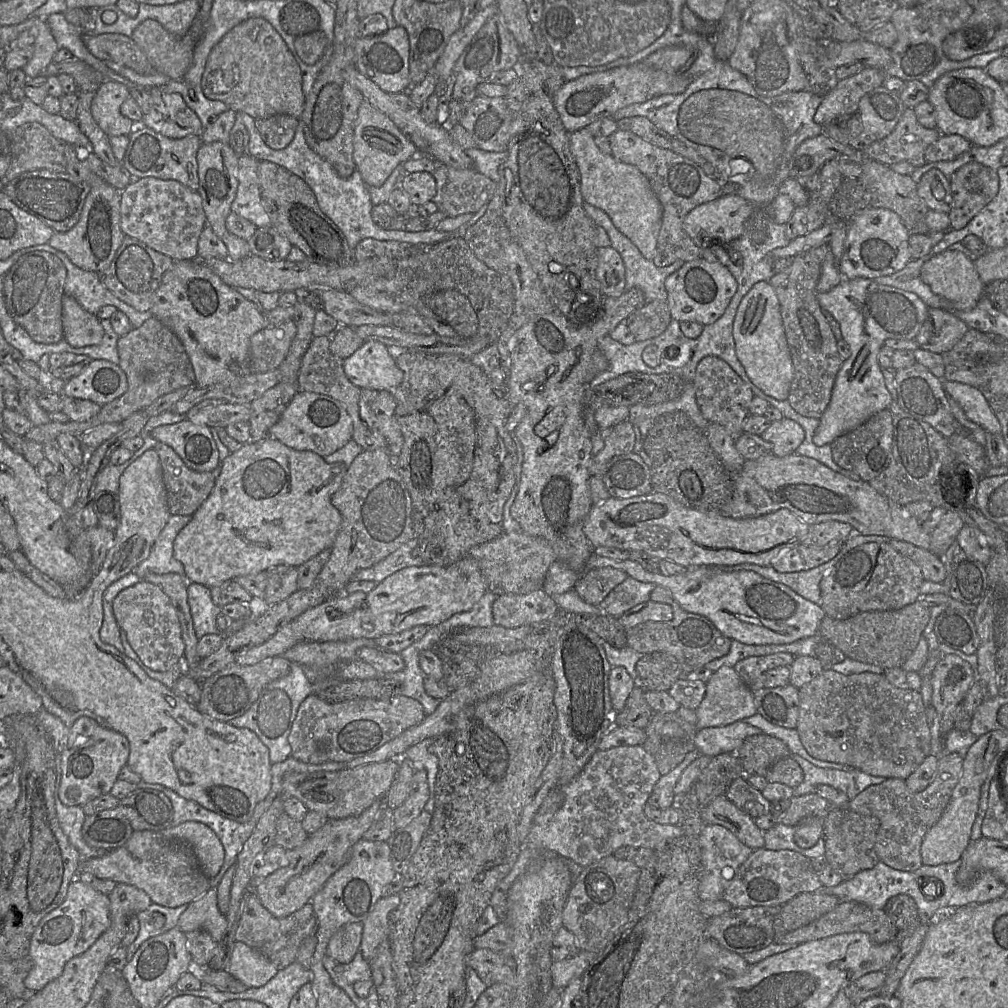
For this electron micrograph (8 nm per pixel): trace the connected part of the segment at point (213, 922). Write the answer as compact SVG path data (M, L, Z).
M210 888L204 895L189 903L179 918L178 927L184 933L206 930L216 942L220 942L226 933L228 921L218 908L217 888Z

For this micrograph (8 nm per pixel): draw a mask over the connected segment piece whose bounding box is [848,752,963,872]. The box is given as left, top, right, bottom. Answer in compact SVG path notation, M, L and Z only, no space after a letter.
M943 752L938 756L936 774L930 784L921 792L912 793L905 781L899 778L887 778L884 782L871 785L850 800L848 808L854 812L874 816L879 820L879 829L875 837L874 852L878 860L898 871L914 872L922 866L921 843L923 836L941 817L946 808L952 791L957 784L962 771L963 757L958 753Z

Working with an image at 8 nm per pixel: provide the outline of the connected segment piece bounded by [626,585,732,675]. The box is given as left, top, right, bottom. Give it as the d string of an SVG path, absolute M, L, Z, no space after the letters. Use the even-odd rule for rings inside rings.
M657 585L651 592L649 601L671 606L673 618L666 622L643 622L626 630L628 647L642 654L665 652L671 655L680 664L683 675L703 668L710 661L729 652L732 640L725 637L708 618L684 611L668 589Z

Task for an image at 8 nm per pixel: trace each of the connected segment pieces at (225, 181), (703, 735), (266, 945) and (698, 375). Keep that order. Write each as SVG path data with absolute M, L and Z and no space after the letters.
M202 143L197 151L198 189L206 217L206 225L210 226L217 237L226 245L230 261L241 260L250 255L247 240L231 234L226 228L226 219L231 213L231 204L235 199L238 180L236 176L238 155L227 143Z
M741 720L726 726L699 730L694 745L700 755L713 757L722 753L737 753L747 737L761 733L759 728Z
M249 889L242 901L241 917L235 933L235 940L243 942L265 955L279 970L296 962L299 947L304 939L317 931L317 917L311 902L291 915L278 918L260 902L254 889Z
M706 356L699 362L692 384L704 419L725 427L734 439L738 439L744 433L743 423L750 414L749 408L754 397L750 387L726 361L717 356Z

